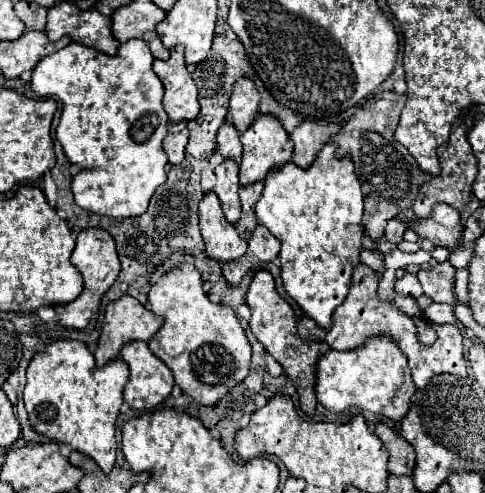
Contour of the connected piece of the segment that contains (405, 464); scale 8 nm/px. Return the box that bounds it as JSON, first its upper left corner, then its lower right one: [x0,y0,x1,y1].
[376,423,416,475]

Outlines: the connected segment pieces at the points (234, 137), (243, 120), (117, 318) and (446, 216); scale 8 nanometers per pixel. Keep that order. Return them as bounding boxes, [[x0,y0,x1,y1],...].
[[218,123,242,161],[230,77,260,133],[94,295,164,367],[414,203,464,251]]

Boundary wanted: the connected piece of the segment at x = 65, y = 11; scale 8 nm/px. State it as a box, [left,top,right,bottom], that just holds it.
[46,1,120,55]

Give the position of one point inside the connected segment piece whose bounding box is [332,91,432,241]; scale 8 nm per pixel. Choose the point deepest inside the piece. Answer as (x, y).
(391, 179)

